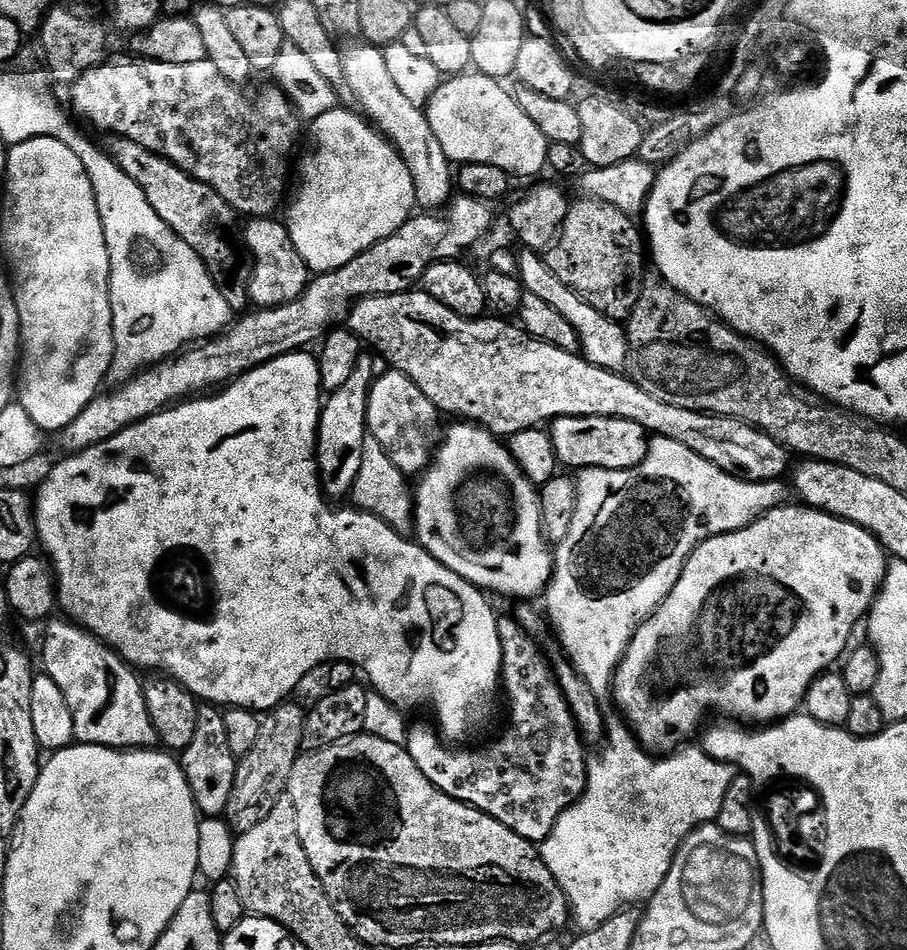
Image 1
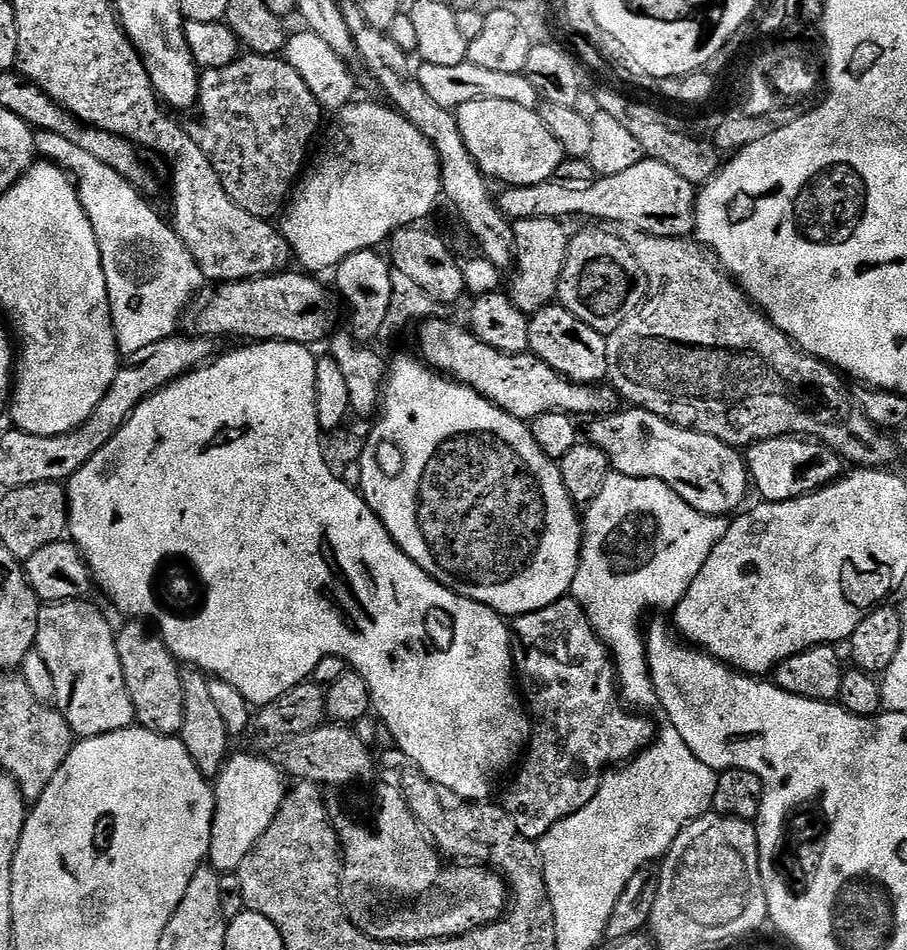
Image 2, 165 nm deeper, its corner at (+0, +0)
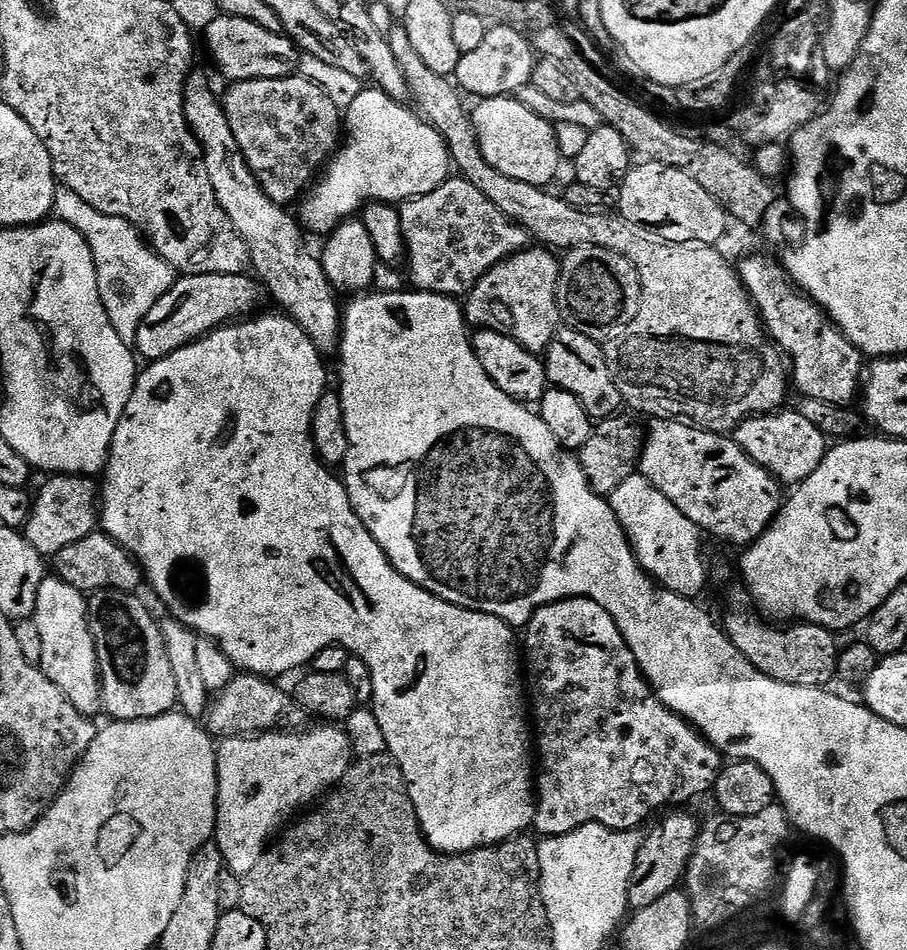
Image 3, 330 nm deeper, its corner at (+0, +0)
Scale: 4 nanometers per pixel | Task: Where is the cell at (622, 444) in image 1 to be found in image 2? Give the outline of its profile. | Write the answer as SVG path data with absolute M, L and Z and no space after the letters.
M628 406L625 409L625 412L616 410L593 419L589 423L593 424L589 426L586 436L587 443L603 450L609 465L619 475L630 478L654 478L666 482L666 486L670 486L674 494L678 494L687 504L694 506L694 510L707 516L727 517L728 512L735 513L741 507L739 504L743 502L744 495L750 492L750 477L745 457L737 449L713 436L694 432L691 428L680 428L658 414L647 412L645 408Z

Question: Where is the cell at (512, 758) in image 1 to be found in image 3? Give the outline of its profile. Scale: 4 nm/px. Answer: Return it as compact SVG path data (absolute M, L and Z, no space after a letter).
M574 596L570 600L559 600L553 604L547 604L529 618L523 632L522 660L526 665L526 692L530 697L530 716L534 721L534 748L538 753L538 775L534 780L536 794L534 828L535 831L541 832L539 834L541 837L570 834L587 824L601 824L614 829L615 832L631 832L639 829L641 827L639 824L647 825L661 810L669 806L687 805L684 804L687 800L696 800L699 796L706 795L707 792L709 795L715 789L716 779L722 767L720 751L705 736L700 735L688 721L682 719L676 712L672 712L658 699L640 672L638 662L630 646L626 646L624 636L618 630L614 618L606 610L602 610L598 602L587 600L584 596Z

